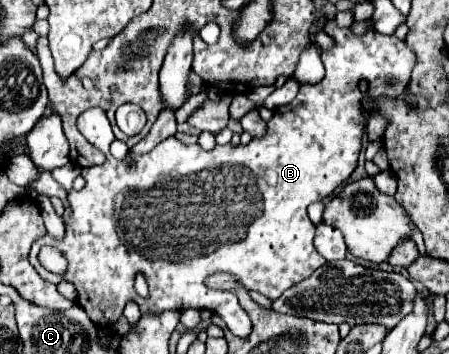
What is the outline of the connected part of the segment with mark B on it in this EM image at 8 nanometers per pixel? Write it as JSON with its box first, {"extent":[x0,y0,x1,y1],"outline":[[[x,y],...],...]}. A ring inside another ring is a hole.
{"extent":[31,21,415,337],"outline":[[[335,21],[325,25],[325,33],[335,39],[335,47],[321,53],[325,77],[315,85],[301,85],[291,103],[273,111],[273,117],[267,123],[267,135],[263,139],[253,139],[245,147],[231,147],[231,143],[227,143],[205,151],[199,145],[185,145],[175,137],[169,137],[147,155],[137,157],[133,167],[127,167],[127,159],[117,161],[109,153],[109,145],[115,135],[105,111],[93,107],[81,113],[77,121],[79,131],[89,143],[101,149],[107,159],[103,165],[81,169],[81,177],[87,181],[85,187],[81,191],[69,191],[67,197],[73,215],[65,223],[65,239],[55,241],[53,237],[45,235],[33,243],[31,265],[37,269],[37,273],[55,285],[61,281],[73,283],[79,305],[87,311],[93,323],[101,327],[113,325],[123,313],[125,303],[133,299],[141,307],[141,313],[161,313],[165,309],[209,309],[223,317],[233,335],[247,337],[251,333],[251,321],[241,309],[237,295],[231,291],[211,289],[207,287],[205,279],[215,273],[229,273],[241,287],[255,289],[269,299],[277,299],[281,291],[307,279],[317,267],[325,265],[325,259],[313,245],[315,225],[307,215],[307,207],[313,201],[321,201],[331,195],[333,189],[347,181],[357,167],[363,127],[367,123],[359,83],[365,77],[375,77],[375,81],[369,81],[369,95],[397,97],[403,93],[411,77],[415,55],[395,35],[381,35],[375,29],[367,31],[365,35],[355,35],[351,29],[337,27]],[[135,241],[145,241],[145,249],[135,247]],[[45,245],[51,245],[65,255],[67,271],[63,275],[51,273],[39,263],[37,255]],[[137,273],[147,277],[147,299],[133,287]]]}

